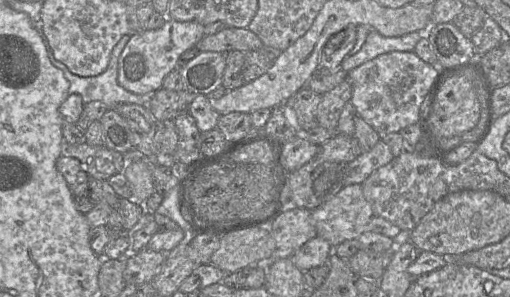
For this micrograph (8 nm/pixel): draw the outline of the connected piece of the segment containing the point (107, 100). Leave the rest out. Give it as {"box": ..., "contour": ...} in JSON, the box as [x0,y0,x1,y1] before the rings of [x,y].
{"box":[47,34,149,109],"contour":[[[128,34],[124,35],[119,40],[119,42],[116,44],[116,46],[112,50],[111,59],[110,59],[110,62],[109,62],[108,67],[105,70],[105,72],[103,72],[100,75],[94,76],[94,77],[79,77],[79,76],[73,74],[66,67],[66,65],[64,65],[60,61],[58,61],[54,57],[54,55],[48,45],[47,45],[47,50],[48,50],[48,54],[49,54],[52,64],[55,67],[57,67],[58,69],[60,69],[64,73],[66,79],[69,81],[69,83],[70,83],[69,93],[70,94],[73,94],[73,93],[79,94],[82,97],[84,104],[87,104],[91,101],[101,101],[108,107],[108,109],[114,108],[119,104],[138,104],[138,105],[147,105],[148,106],[148,97],[149,96],[141,96],[141,95],[134,94],[130,91],[127,91],[123,87],[121,87],[118,83],[119,58],[120,58],[120,55],[121,55],[123,49],[129,42],[129,40],[130,40],[130,35],[128,35]]]}

